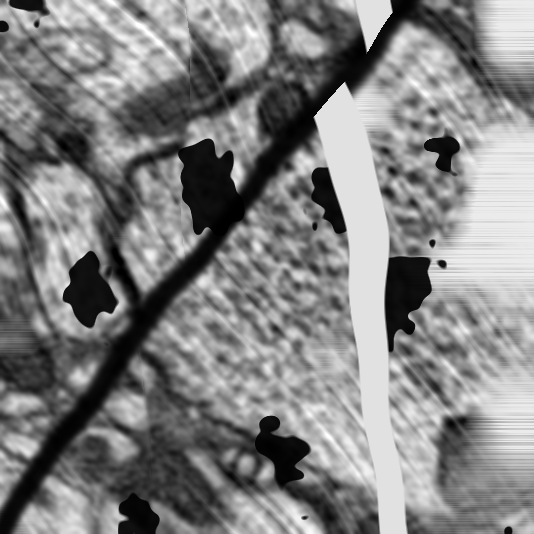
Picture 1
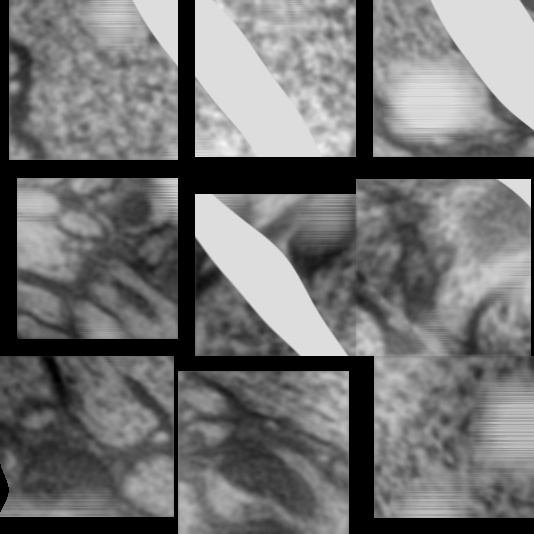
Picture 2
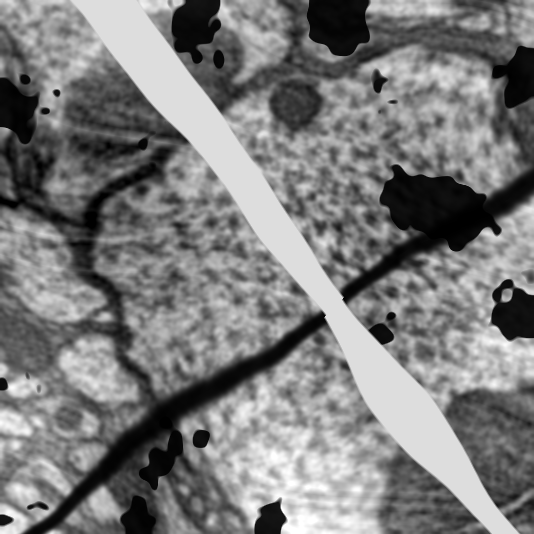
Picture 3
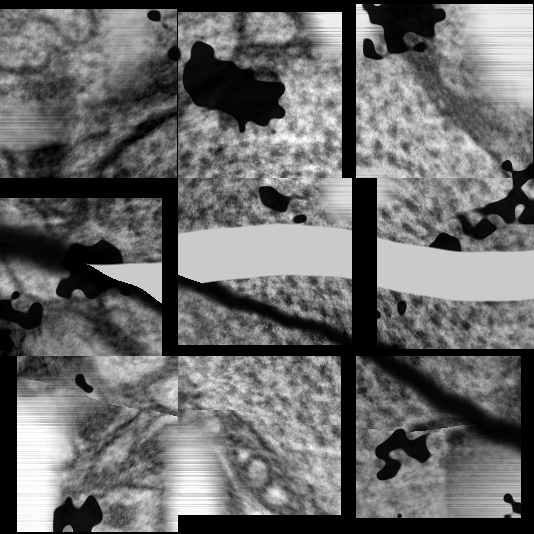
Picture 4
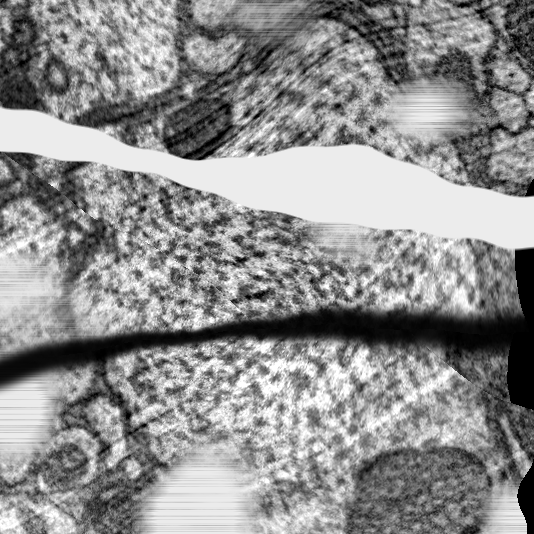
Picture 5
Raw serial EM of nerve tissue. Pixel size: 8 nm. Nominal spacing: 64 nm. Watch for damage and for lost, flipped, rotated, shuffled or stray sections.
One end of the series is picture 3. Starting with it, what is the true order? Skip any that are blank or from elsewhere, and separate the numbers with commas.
3, 2, 1, 4, 5

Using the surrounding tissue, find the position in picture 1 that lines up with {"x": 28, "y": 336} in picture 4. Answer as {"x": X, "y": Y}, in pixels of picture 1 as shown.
{"x": 75, "y": 372}

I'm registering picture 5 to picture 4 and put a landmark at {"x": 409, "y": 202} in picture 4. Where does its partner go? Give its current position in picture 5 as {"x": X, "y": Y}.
{"x": 339, "y": 266}

